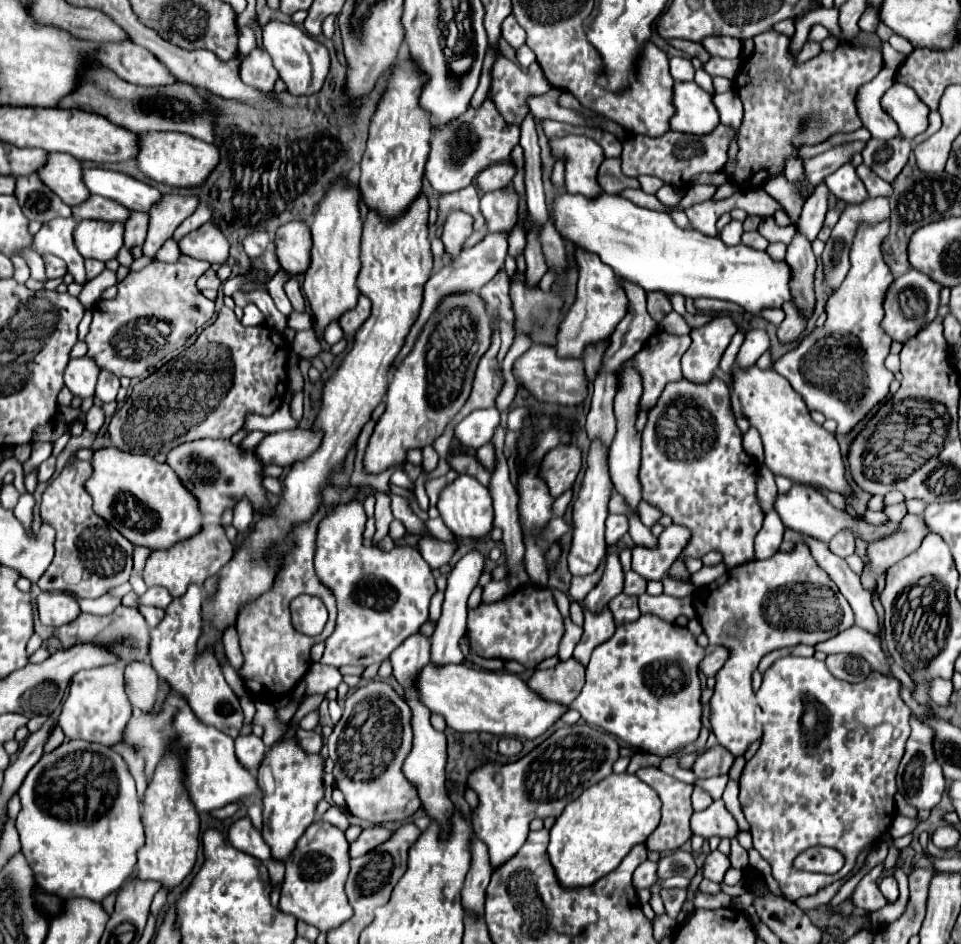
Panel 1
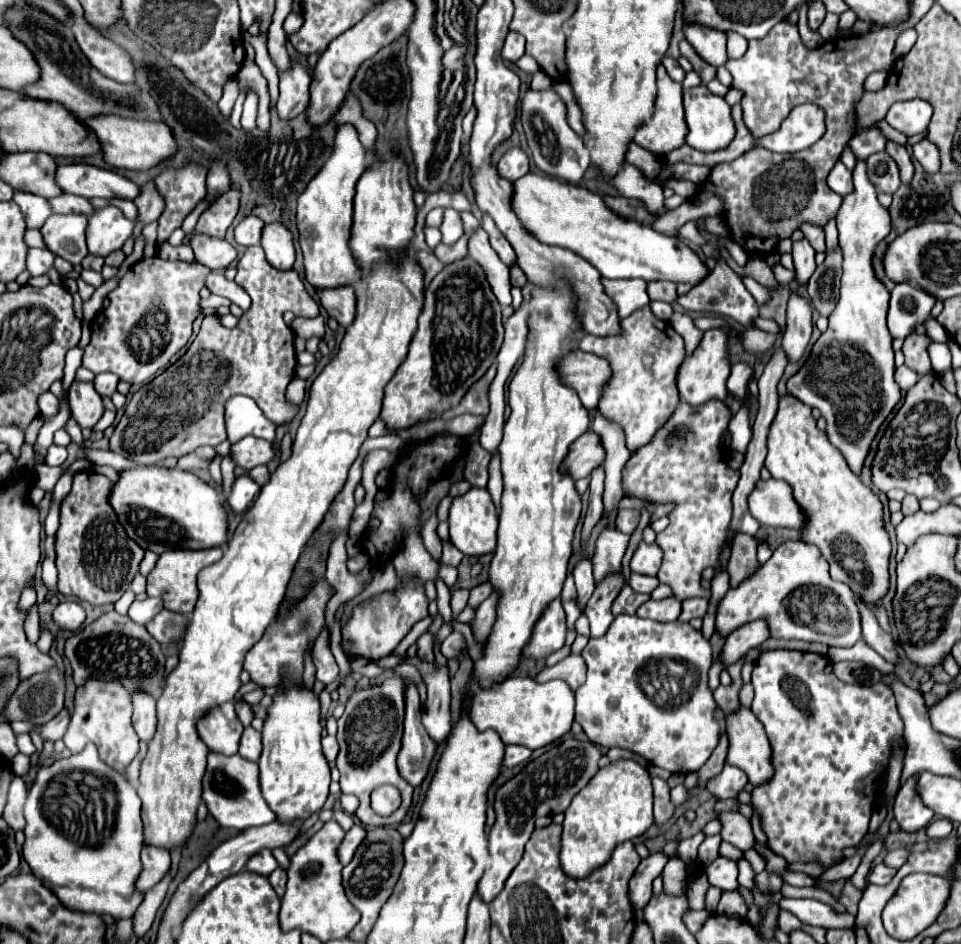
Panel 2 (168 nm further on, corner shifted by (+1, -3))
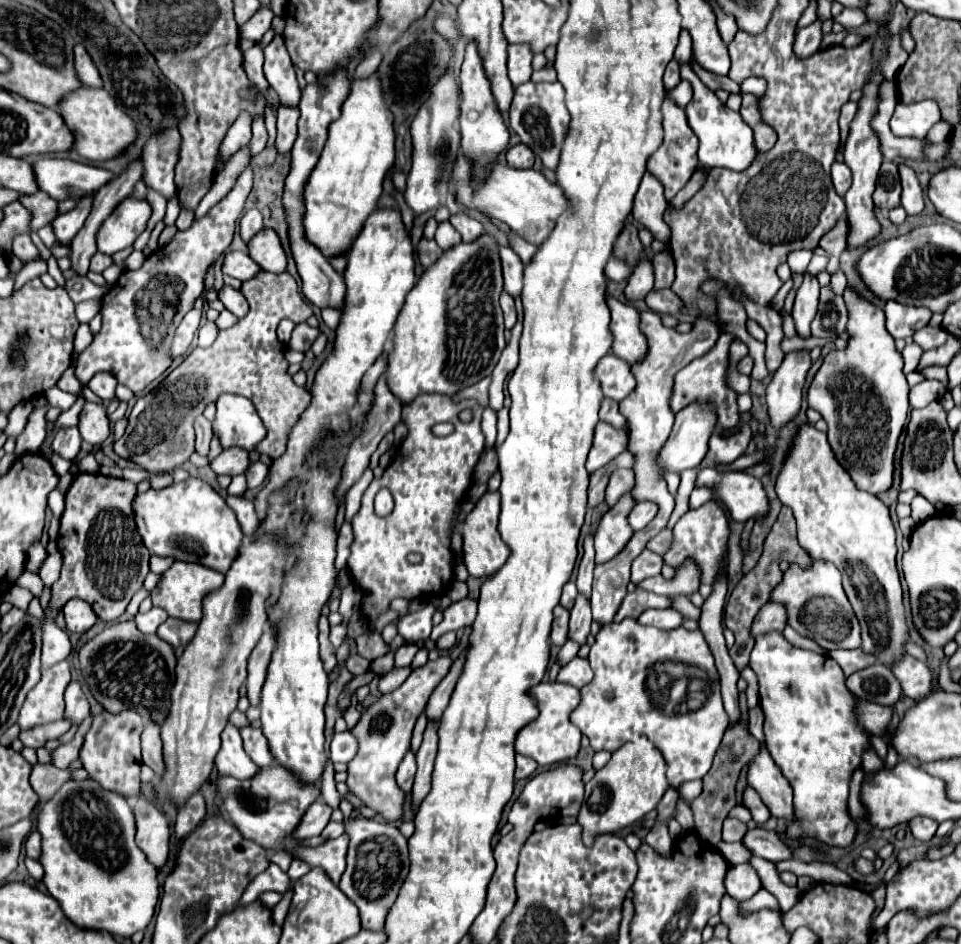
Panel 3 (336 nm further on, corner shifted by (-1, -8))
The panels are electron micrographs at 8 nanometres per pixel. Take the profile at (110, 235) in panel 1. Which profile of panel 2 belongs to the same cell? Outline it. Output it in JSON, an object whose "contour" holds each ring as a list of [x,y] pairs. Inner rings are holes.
{"contour":[[[103,207],[89,217],[87,247],[91,255],[107,257],[119,251],[133,233],[133,221],[125,219],[117,207]]]}

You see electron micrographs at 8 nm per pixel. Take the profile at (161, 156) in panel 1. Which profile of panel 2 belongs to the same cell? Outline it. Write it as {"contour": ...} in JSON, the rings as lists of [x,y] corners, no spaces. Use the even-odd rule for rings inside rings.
{"contour":[[[101,115],[101,117],[87,119],[85,125],[97,133],[101,149],[103,149],[103,157],[113,167],[123,167],[131,171],[147,171],[175,157],[179,151],[173,131],[165,123],[133,121],[133,119],[125,119],[117,115]]]}

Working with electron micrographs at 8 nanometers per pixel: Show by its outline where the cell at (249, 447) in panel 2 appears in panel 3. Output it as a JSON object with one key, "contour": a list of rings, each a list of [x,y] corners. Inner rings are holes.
{"contour":[[[227,448],[223,450],[213,462],[211,462],[211,468],[215,474],[229,474],[229,476],[235,476],[235,474],[241,474],[249,468],[249,452],[243,450],[243,448]]]}

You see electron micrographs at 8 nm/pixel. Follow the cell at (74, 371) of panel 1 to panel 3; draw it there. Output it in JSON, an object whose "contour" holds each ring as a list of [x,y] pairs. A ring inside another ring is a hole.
{"contour":[[[93,402],[85,404],[79,416],[79,432],[81,432],[81,438],[91,446],[99,446],[101,442],[107,440],[107,436],[111,434],[111,428],[109,428],[109,418],[105,414],[103,404],[93,404]]]}

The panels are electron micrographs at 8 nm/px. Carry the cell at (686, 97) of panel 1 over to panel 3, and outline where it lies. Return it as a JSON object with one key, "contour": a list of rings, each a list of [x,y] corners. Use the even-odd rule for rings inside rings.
{"contour":[[[681,64],[681,78],[689,80],[693,84],[693,100],[685,106],[685,114],[689,120],[691,130],[699,138],[699,162],[705,168],[729,168],[729,170],[747,170],[751,162],[757,156],[755,150],[755,140],[753,140],[753,130],[743,122],[739,112],[729,110],[699,78],[697,74],[689,68],[689,64]]]}

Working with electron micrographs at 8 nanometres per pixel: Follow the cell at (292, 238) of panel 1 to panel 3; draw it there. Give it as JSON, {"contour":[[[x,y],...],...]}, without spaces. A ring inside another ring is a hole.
{"contour":[[[263,228],[251,242],[247,244],[251,260],[255,260],[263,270],[267,272],[285,272],[287,268],[287,256],[281,248],[279,236],[273,228]]]}

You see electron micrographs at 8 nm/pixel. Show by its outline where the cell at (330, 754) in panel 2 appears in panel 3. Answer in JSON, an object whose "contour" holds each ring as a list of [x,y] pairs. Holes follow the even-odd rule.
{"contour":[[[345,730],[345,732],[333,736],[331,760],[335,764],[349,764],[349,760],[355,758],[355,754],[357,754],[357,742],[355,742],[355,736],[351,734],[351,730]]]}

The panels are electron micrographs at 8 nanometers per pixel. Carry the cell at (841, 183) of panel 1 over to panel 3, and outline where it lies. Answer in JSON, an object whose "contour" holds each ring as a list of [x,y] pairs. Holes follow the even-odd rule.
{"contour":[[[835,162],[835,166],[831,166],[831,178],[833,178],[835,190],[843,196],[851,186],[851,170],[849,170],[849,166],[845,162]]]}

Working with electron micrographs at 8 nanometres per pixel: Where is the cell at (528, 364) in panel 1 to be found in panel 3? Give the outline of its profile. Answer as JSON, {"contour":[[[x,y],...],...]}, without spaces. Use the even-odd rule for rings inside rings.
{"contour":[[[607,354],[599,362],[597,378],[601,380],[603,396],[613,398],[617,402],[621,402],[625,396],[629,396],[637,386],[635,376],[631,374],[631,364],[621,360],[615,354]]]}

